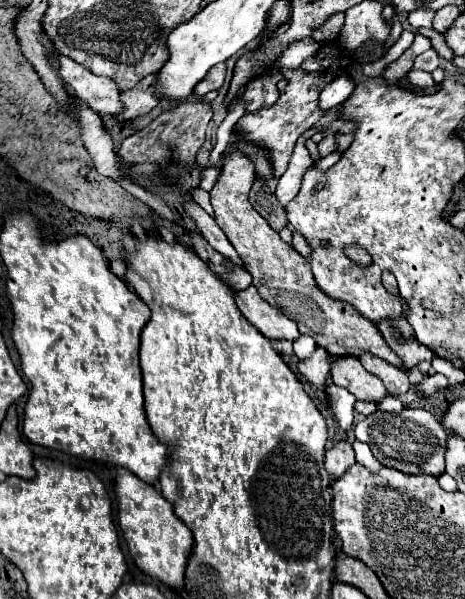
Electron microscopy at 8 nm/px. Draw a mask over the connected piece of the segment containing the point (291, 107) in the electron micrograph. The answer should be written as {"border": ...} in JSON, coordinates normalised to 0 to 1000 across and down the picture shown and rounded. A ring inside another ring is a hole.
{"border":[[[703,67],[703,70],[690,70],[686,73],[686,83],[665,93],[643,114],[634,117],[617,117],[617,114],[600,114],[600,120],[609,124],[609,130],[617,130],[617,147],[600,157],[596,170],[583,177],[583,180],[557,180],[548,187],[527,187],[501,220],[514,234],[527,234],[527,237],[540,237],[548,240],[553,247],[566,247],[574,254],[574,264],[583,270],[583,280],[587,280],[587,294],[591,297],[604,297],[609,287],[617,284],[622,277],[622,264],[626,264],[626,254],[630,254],[630,244],[639,237],[639,230],[669,210],[682,207],[682,200],[690,194],[699,194],[699,184],[686,180],[686,157],[690,150],[716,137],[725,127],[733,124],[746,124],[755,117],[755,107],[759,107],[759,93],[738,83],[733,70],[725,67]]]}

